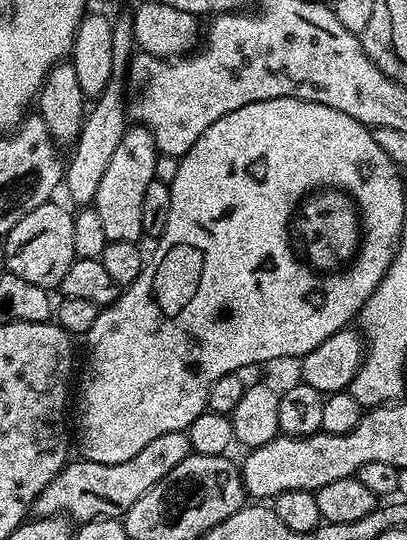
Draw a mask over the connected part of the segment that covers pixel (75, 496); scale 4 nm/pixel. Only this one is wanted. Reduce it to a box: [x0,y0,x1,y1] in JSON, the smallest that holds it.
[32,430,190,523]

